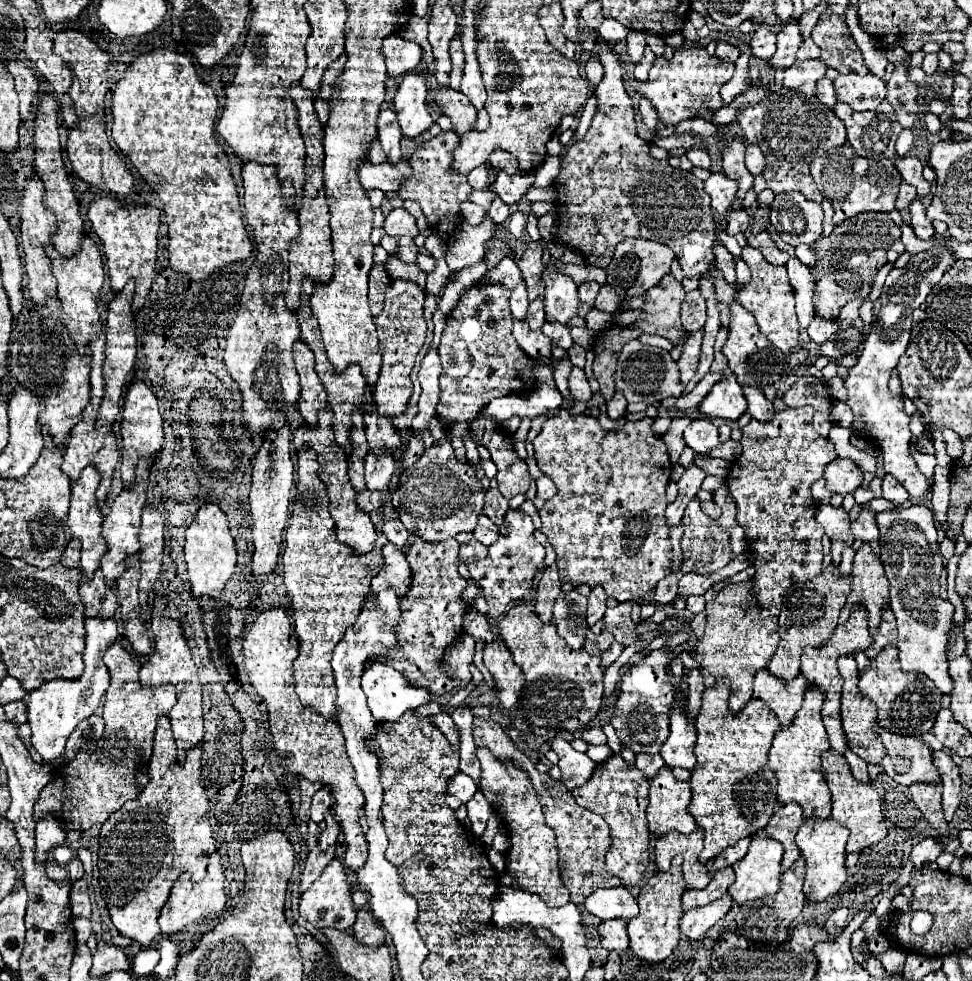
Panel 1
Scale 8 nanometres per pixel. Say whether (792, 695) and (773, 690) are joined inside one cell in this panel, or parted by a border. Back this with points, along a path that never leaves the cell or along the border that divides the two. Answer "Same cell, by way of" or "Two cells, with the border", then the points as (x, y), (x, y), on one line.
Same cell, by way of (778, 697)

